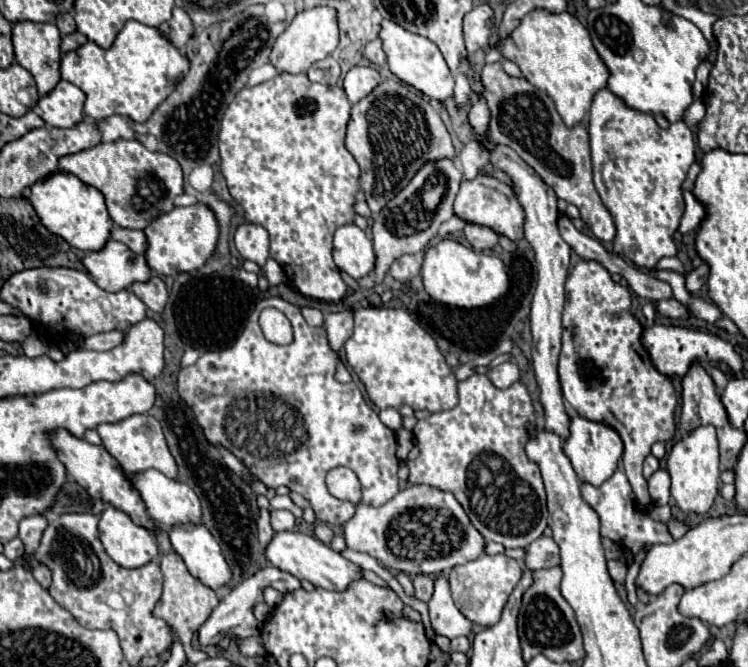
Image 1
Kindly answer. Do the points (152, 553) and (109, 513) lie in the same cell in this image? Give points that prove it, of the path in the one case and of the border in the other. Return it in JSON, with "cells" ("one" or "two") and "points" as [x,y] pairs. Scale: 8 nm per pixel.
{"cells":"one","points":[[151,548],[136,545]]}

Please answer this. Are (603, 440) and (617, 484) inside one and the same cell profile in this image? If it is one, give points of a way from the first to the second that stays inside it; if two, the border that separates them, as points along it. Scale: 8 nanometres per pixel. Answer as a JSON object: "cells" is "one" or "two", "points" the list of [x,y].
{"cells":"two","points":[[581,483],[589,483],[594,487],[600,487],[600,485],[603,485],[621,467]]}

